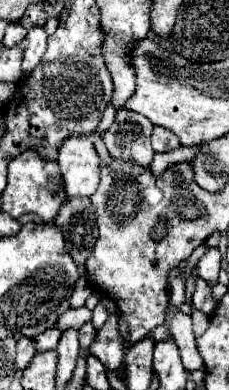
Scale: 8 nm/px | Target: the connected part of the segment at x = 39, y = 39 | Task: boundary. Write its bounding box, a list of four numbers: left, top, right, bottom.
[23,24,47,76]

